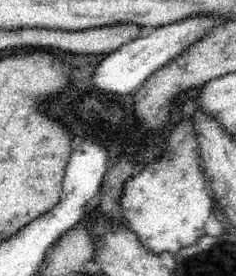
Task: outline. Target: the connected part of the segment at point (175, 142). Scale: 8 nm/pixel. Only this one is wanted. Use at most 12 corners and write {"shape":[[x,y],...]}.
{"shape":[[191,118],[131,176],[119,209],[151,253],[206,235],[213,194]]}

